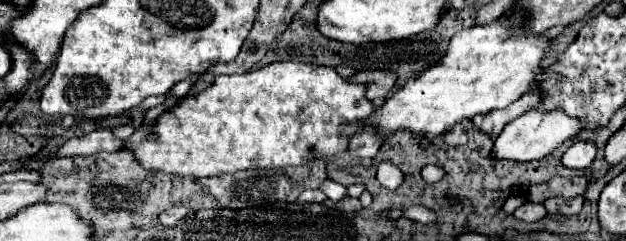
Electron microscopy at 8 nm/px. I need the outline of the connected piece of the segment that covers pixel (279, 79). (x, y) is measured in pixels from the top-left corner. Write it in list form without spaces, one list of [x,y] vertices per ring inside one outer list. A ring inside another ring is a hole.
[[[276,61],[244,75],[216,77],[208,89],[182,99],[172,111],[160,115],[152,127],[136,129],[126,141],[126,149],[132,151],[146,169],[188,177],[212,177],[220,173],[236,173],[240,169],[298,167],[310,159],[322,159],[346,151],[350,137],[364,129],[364,121],[374,109],[376,105],[366,99],[366,85],[340,77],[334,67]],[[148,133],[156,133],[158,139],[150,141]]]

